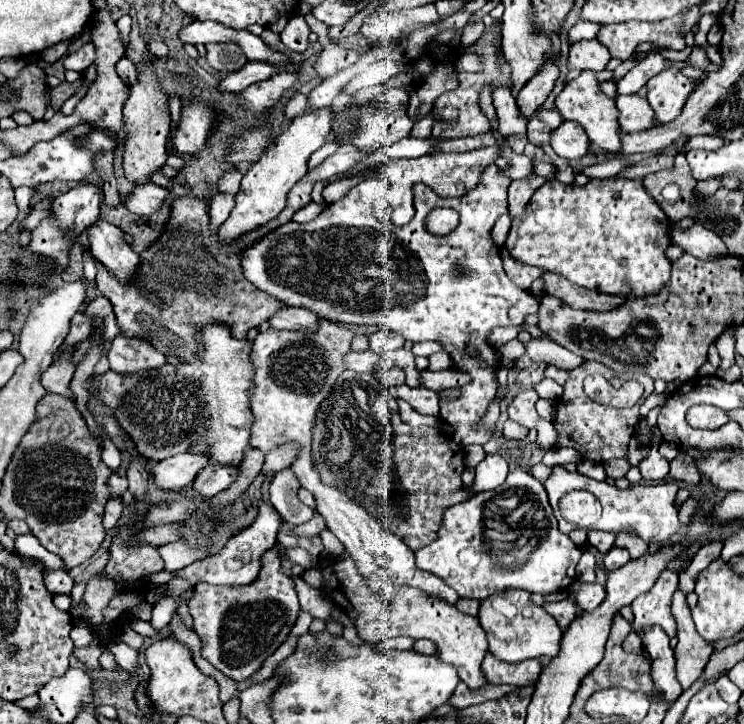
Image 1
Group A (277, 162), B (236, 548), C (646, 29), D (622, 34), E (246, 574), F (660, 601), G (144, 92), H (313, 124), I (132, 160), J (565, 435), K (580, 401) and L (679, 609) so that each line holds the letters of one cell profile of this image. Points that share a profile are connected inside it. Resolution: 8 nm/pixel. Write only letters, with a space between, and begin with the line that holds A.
A H
B E
C D
F
G I
J K
L

